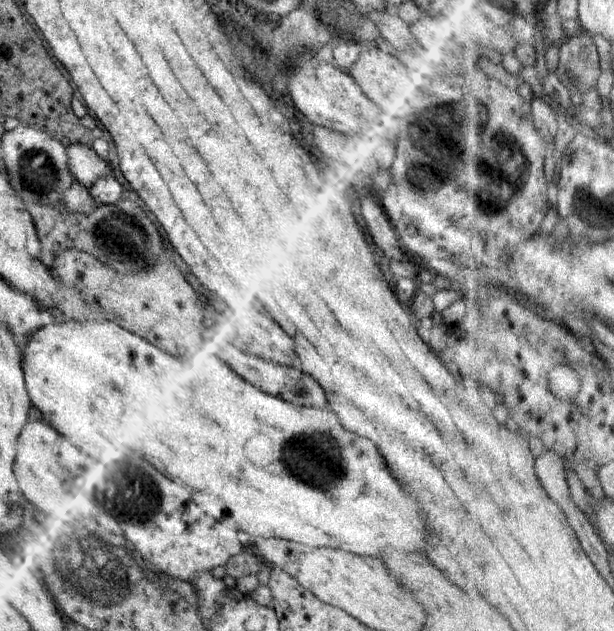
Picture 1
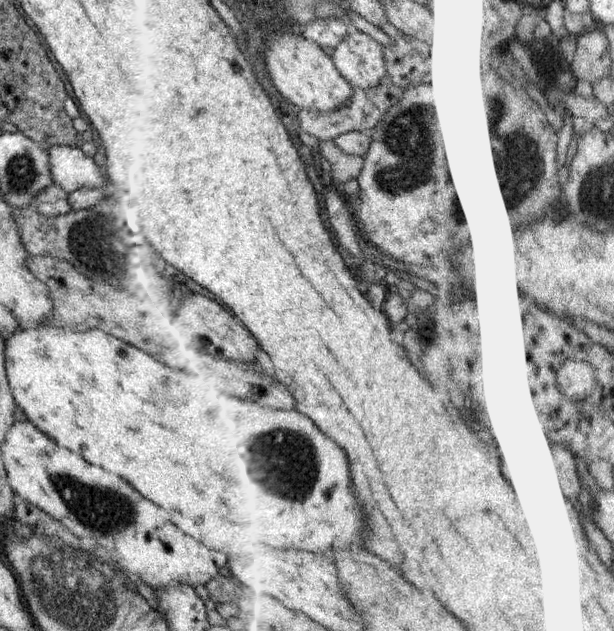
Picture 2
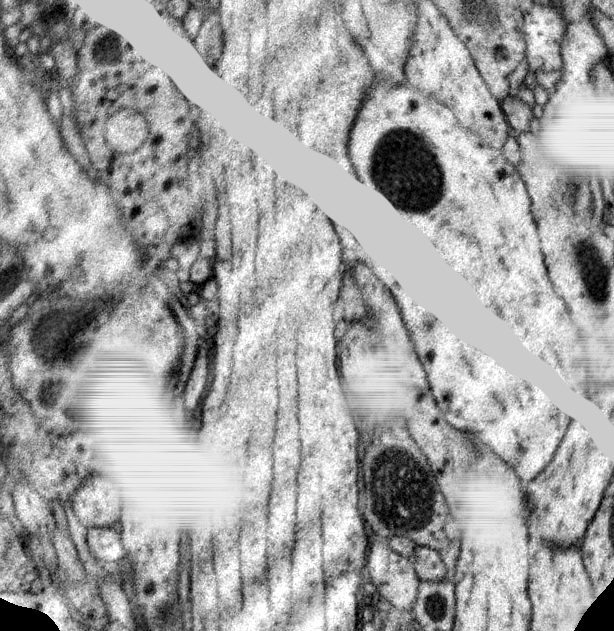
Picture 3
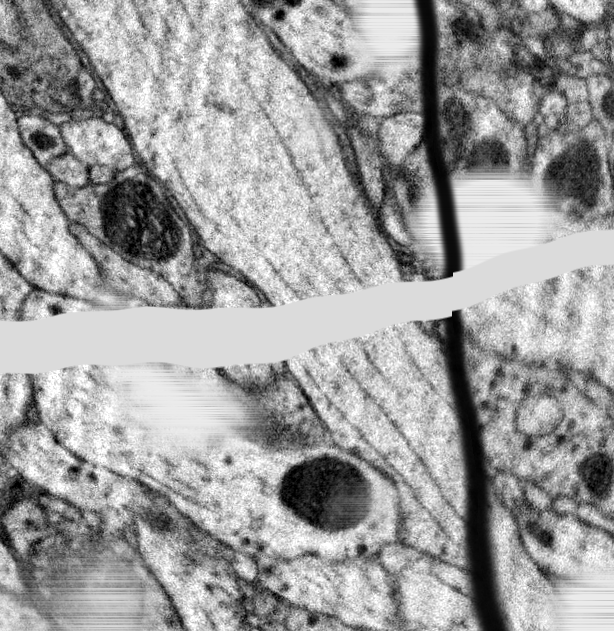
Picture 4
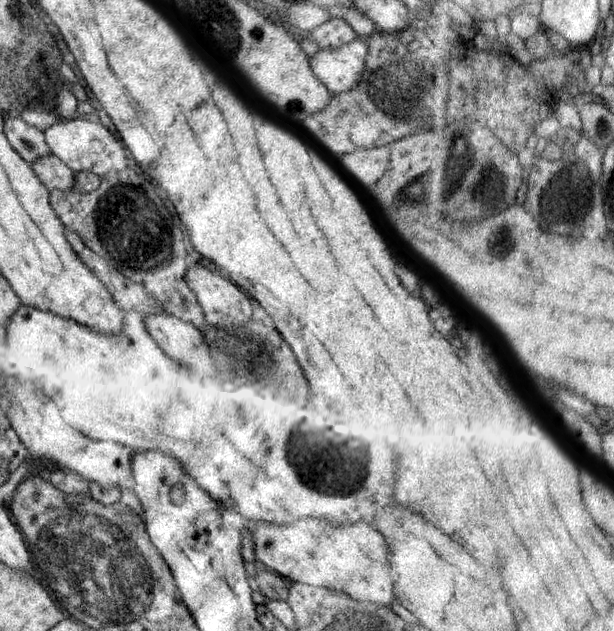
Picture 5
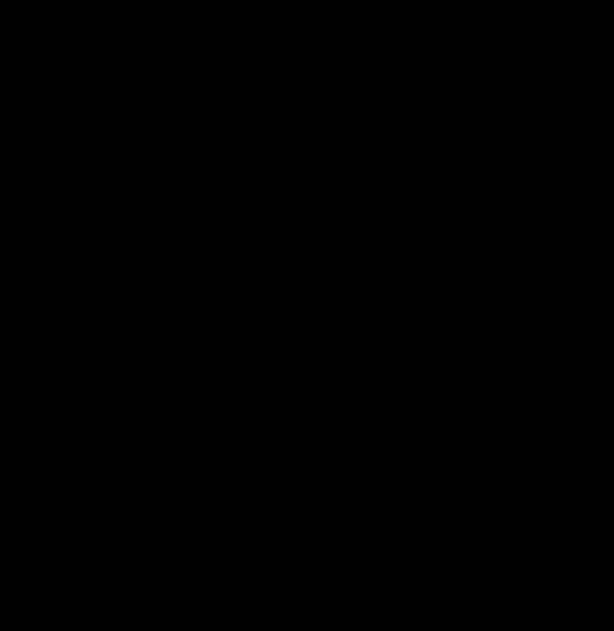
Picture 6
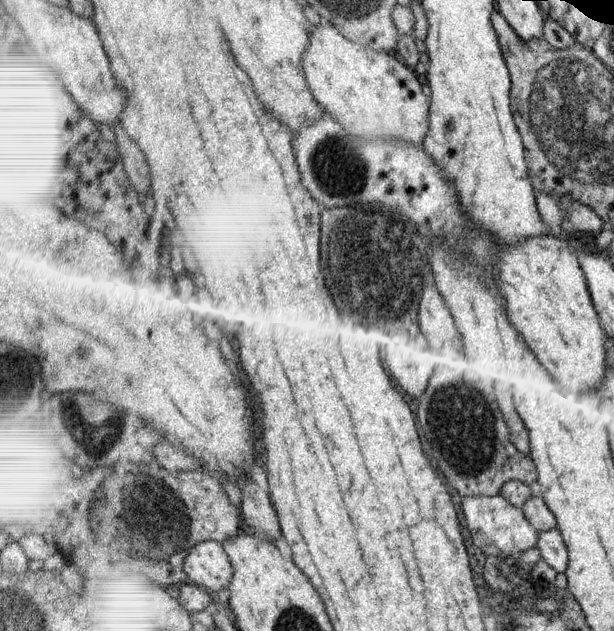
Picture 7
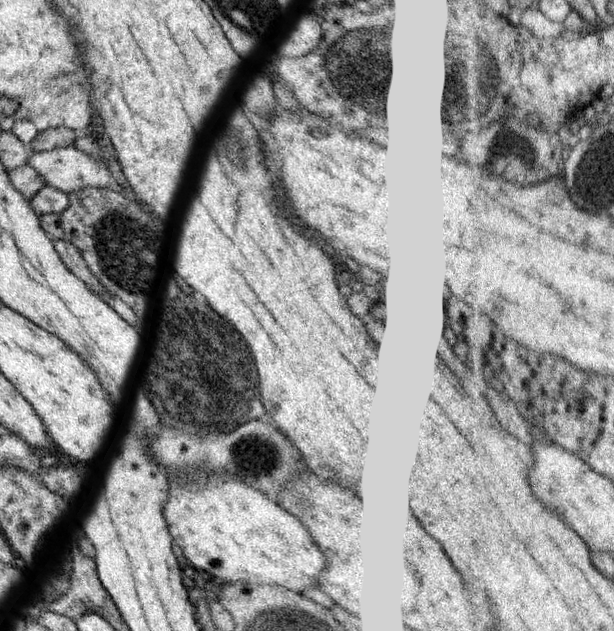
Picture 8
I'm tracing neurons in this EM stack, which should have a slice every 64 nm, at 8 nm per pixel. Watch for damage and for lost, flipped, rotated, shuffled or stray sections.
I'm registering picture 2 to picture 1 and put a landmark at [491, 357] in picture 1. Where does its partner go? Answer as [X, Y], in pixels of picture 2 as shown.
[462, 360]

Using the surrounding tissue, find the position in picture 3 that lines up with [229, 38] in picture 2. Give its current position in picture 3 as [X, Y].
[195, 593]

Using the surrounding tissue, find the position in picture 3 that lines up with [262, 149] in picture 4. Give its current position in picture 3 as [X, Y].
[256, 483]

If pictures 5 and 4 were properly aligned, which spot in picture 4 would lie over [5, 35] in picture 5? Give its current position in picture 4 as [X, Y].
[19, 38]

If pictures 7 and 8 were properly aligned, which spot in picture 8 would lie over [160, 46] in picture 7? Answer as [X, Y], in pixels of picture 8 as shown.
[521, 543]

